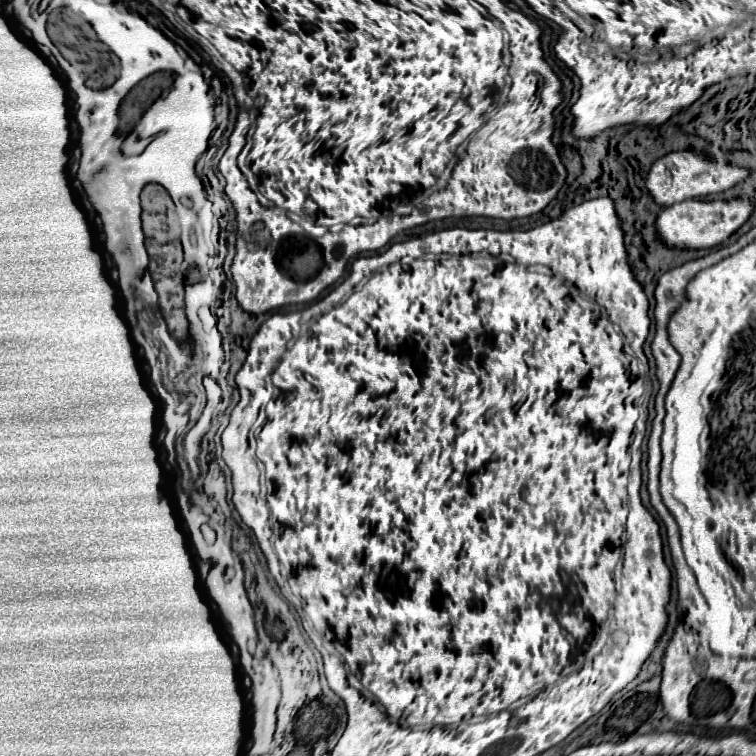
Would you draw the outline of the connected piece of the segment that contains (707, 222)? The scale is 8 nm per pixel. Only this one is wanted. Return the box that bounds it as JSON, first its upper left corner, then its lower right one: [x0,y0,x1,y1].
[658,196,754,248]

